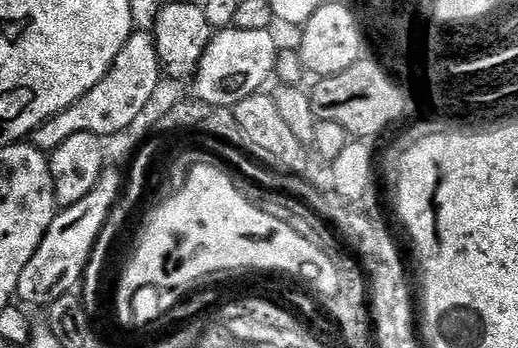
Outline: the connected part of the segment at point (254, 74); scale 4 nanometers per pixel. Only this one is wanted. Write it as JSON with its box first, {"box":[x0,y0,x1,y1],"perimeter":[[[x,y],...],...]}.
{"box":[191,27,279,110],"perimeter":[[[228,27],[222,31],[214,32],[209,38],[207,51],[203,51],[203,59],[199,59],[199,67],[191,84],[195,92],[196,100],[214,110],[228,110],[238,105],[243,99],[247,99],[252,93],[258,92],[261,85],[268,77],[274,76],[277,67],[277,55],[279,44],[272,37],[269,29],[265,30],[241,30],[236,27]]]}

